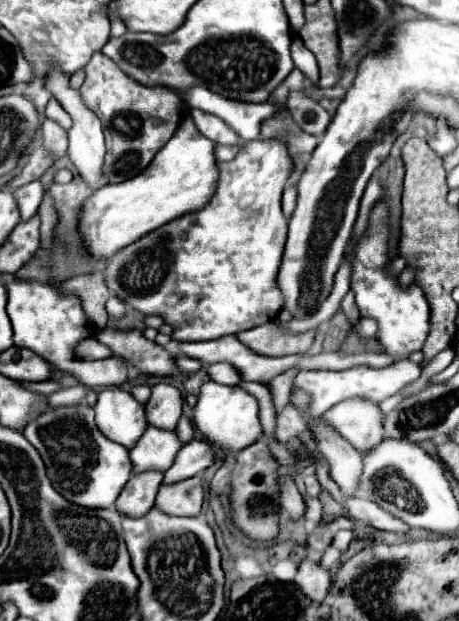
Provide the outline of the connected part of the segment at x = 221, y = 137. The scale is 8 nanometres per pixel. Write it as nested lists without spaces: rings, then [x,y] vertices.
[[[191,108],[189,114],[193,114],[193,122],[195,126],[199,128],[199,132],[203,136],[207,136],[209,140],[213,140],[215,144],[237,144],[239,142],[239,136],[217,116],[213,114],[207,114],[203,110],[197,110],[197,108]]]

